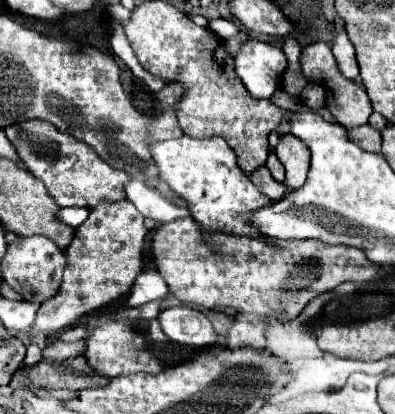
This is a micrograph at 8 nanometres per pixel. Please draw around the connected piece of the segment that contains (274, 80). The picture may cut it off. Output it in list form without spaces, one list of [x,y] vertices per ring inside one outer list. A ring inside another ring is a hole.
[[[248,39],[236,55],[236,75],[246,85],[252,99],[268,99],[282,84],[286,55],[280,47]]]

